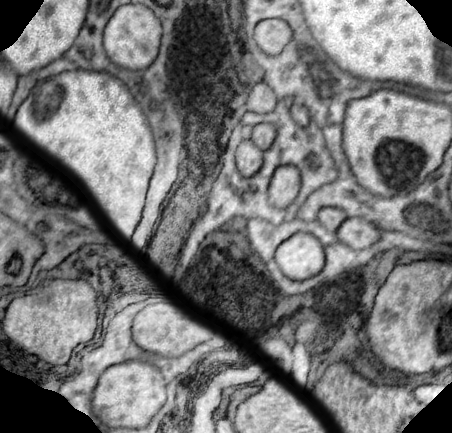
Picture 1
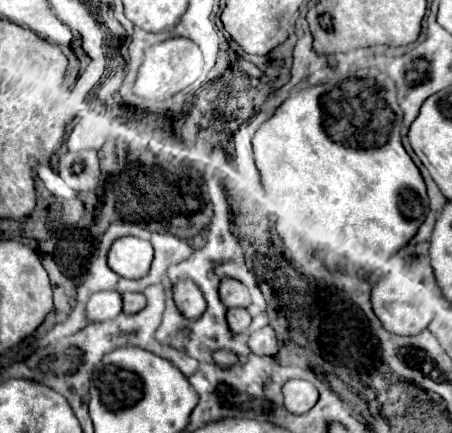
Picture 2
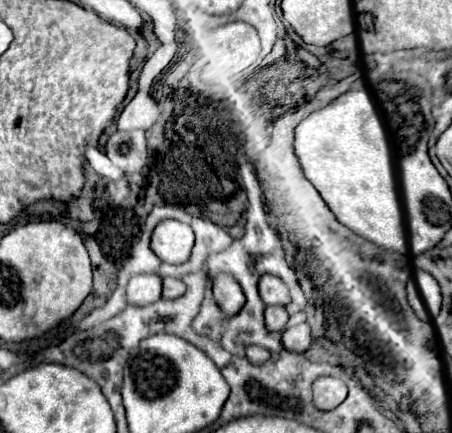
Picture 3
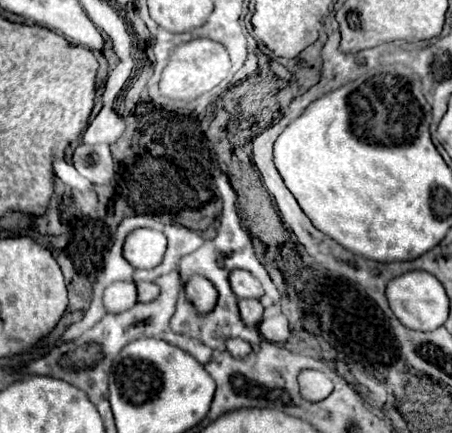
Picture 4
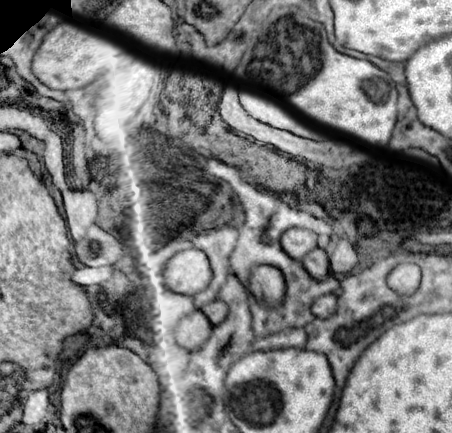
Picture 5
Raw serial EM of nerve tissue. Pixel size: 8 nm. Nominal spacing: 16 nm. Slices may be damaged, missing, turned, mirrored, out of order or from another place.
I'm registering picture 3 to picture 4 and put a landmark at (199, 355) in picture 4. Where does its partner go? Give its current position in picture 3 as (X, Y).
(217, 358)

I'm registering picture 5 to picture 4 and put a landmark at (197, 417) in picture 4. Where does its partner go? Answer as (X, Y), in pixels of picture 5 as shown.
(326, 395)

